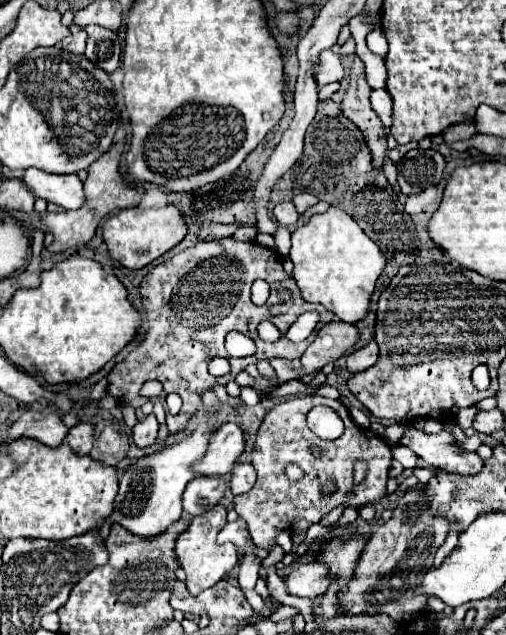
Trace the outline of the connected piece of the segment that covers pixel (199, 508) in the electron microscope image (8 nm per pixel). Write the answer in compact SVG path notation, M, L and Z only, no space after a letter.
M196 477L192 483L188 483L184 491L184 511L190 517L204 515L208 509L218 505L218 501L224 497L226 483L222 477Z

